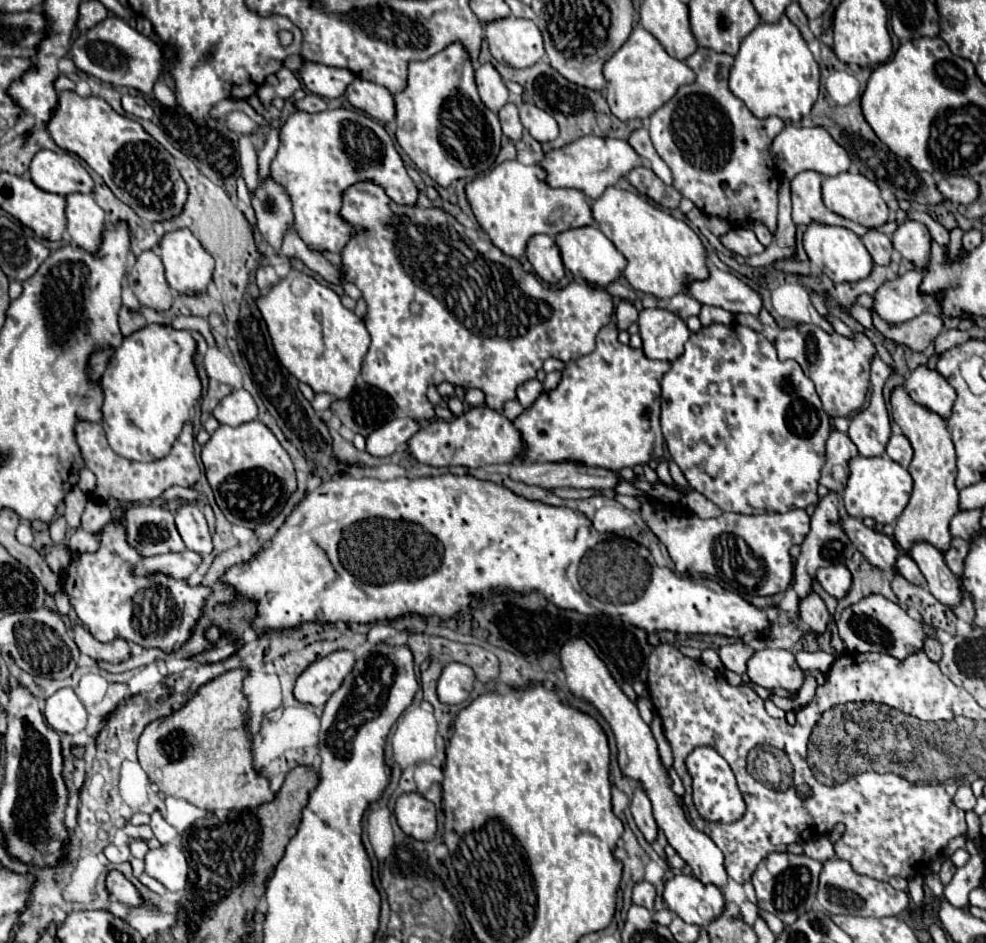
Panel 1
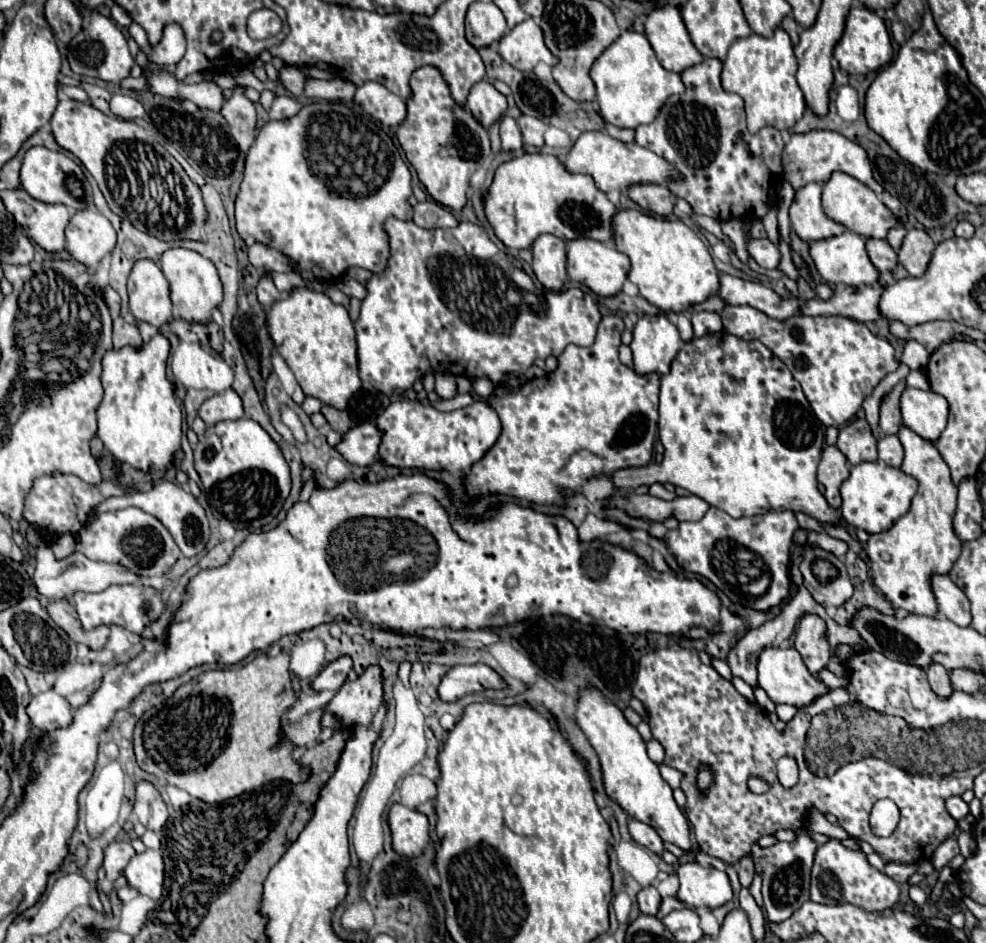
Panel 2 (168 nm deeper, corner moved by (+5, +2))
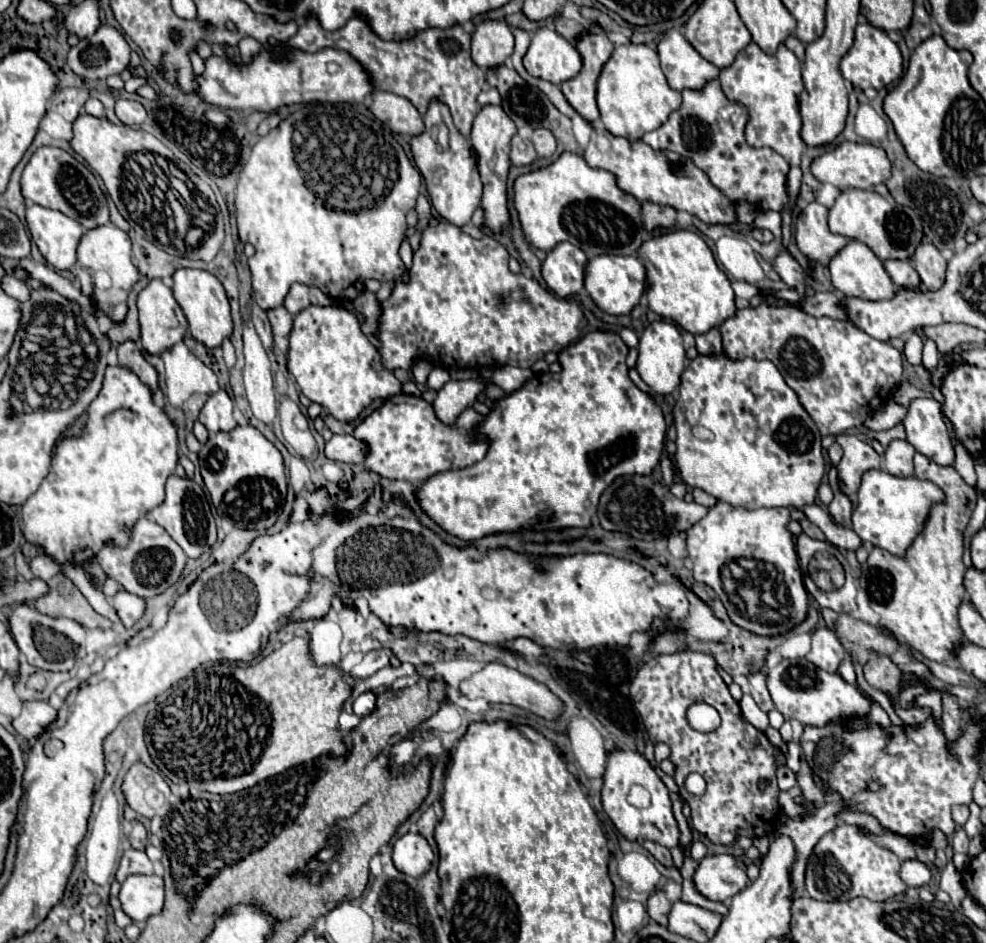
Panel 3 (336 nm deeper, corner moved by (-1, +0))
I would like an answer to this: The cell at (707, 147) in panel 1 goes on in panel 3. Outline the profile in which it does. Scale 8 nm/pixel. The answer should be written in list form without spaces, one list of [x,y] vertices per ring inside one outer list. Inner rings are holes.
[[[710,80],[700,90],[684,90],[682,98],[682,108],[672,112],[656,130],[660,136],[660,150],[670,150],[692,160],[708,174],[710,182],[720,192],[726,192],[726,198],[732,204],[744,200],[758,210],[780,212],[788,202],[788,162],[772,148],[752,148],[746,142],[744,128],[750,118],[748,110],[724,96],[720,80]]]

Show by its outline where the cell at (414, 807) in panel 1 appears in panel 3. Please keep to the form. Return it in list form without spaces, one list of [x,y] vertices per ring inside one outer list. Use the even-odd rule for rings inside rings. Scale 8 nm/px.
[[[406,832],[394,842],[392,860],[398,870],[410,876],[422,876],[430,868],[434,852],[420,832]]]

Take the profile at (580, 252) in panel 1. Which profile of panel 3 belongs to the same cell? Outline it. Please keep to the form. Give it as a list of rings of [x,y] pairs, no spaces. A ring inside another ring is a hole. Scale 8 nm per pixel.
[[[594,256],[588,260],[584,274],[584,288],[598,304],[598,308],[608,314],[630,314],[630,310],[640,302],[644,294],[644,266],[636,256]]]

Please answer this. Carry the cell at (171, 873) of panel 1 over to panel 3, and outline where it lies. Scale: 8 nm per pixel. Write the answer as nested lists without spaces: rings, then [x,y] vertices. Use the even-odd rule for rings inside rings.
[[[132,874],[122,882],[122,910],[136,922],[148,920],[162,910],[164,880],[158,874]]]

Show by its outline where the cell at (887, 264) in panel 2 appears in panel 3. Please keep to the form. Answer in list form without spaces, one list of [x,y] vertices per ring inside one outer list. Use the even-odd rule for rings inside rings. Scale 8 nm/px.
[[[884,260],[884,268],[898,288],[916,288],[920,284],[920,276],[904,260]]]

